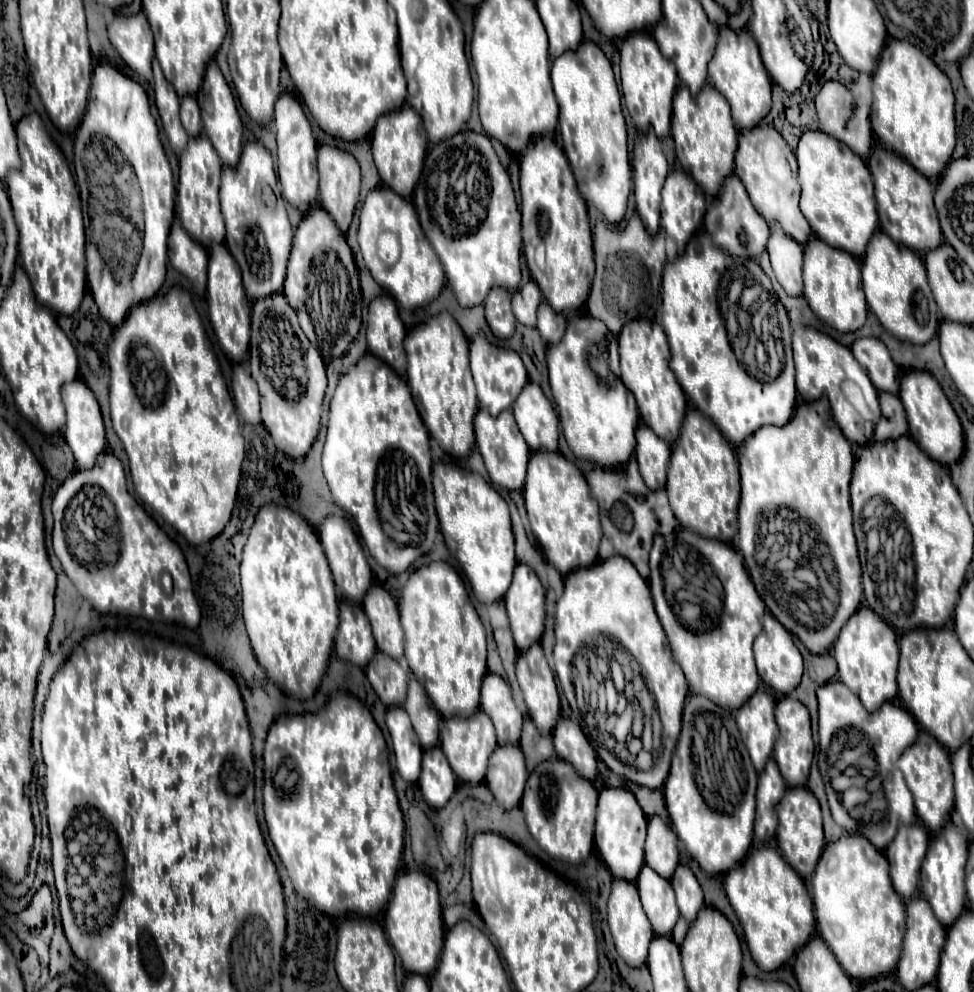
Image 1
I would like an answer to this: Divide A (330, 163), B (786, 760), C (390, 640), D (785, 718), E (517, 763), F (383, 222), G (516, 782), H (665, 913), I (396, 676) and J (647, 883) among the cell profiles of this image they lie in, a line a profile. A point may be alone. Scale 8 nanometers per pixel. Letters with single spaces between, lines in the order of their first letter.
A
B D
C
E G
F
H J
I

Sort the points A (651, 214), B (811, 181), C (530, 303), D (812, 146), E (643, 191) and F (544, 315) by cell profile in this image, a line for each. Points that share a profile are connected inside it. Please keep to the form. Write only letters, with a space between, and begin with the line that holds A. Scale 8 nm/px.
A E
B D
C
F

